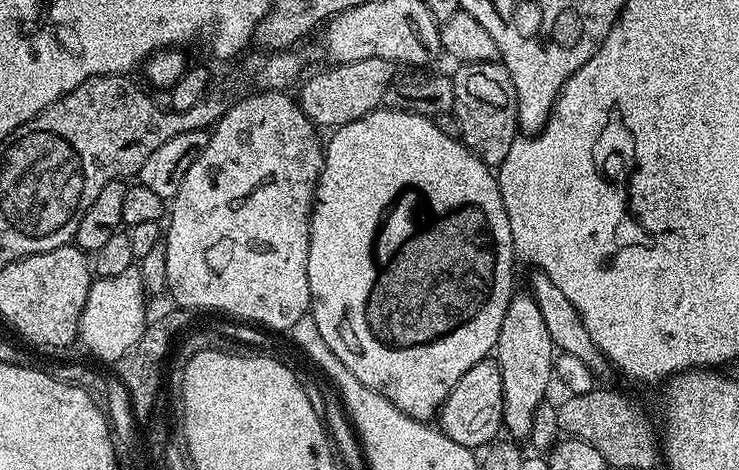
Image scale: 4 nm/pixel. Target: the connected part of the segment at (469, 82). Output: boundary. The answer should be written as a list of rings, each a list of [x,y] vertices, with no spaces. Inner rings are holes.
[[[499,62],[461,64],[455,70],[450,79],[454,90],[452,112],[460,127],[459,139],[483,164],[499,169],[518,135],[518,98],[514,94],[514,82]]]

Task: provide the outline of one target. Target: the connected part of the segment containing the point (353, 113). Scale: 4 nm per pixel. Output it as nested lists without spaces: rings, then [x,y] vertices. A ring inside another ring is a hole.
[[[362,58],[362,62],[327,67],[314,73],[308,81],[305,79],[299,85],[298,95],[298,103],[304,113],[321,129],[335,130],[376,111],[384,104],[384,91],[394,80],[394,66],[382,58]]]

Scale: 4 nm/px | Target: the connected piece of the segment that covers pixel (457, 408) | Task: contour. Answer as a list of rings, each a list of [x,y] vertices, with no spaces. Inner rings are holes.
[[[495,358],[480,360],[470,366],[470,370],[462,374],[462,378],[458,378],[454,390],[450,390],[450,394],[444,399],[444,405],[438,413],[438,427],[446,434],[446,438],[454,438],[454,442],[462,446],[480,450],[499,437],[496,435],[499,432],[501,434],[503,423],[502,370]]]

